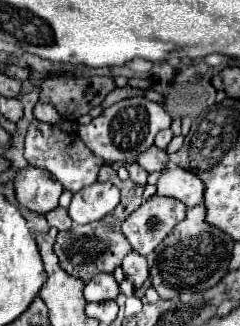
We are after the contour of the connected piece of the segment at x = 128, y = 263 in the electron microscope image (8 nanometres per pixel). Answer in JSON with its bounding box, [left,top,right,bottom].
[122,251,148,289]

